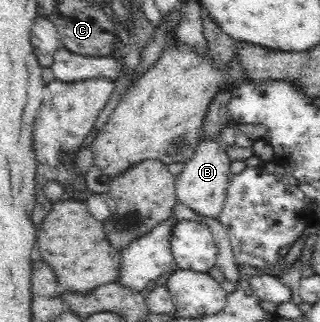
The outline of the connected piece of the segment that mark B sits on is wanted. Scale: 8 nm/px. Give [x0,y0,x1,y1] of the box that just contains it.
[175,138,231,222]

